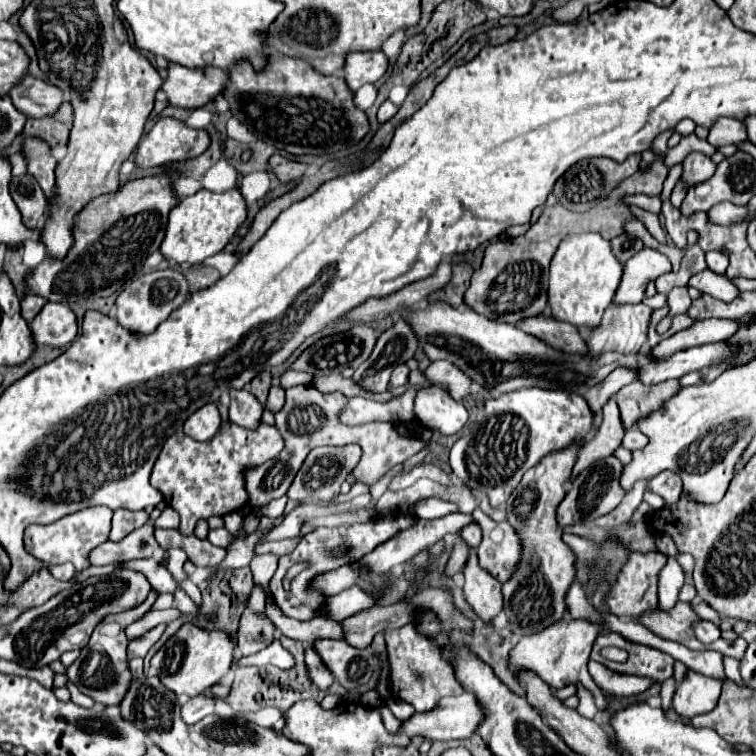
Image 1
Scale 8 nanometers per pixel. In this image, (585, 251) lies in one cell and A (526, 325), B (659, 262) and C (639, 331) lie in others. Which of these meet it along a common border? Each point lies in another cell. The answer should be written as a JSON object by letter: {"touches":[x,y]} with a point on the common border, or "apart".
{"A":{"touches":[565,321]},"B":{"touches":[618,285]},"C":{"touches":[601,319]}}

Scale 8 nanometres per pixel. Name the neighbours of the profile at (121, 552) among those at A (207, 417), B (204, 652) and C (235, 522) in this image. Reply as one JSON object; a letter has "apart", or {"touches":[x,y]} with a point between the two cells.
{"A":"apart","B":"apart","C":"apart"}

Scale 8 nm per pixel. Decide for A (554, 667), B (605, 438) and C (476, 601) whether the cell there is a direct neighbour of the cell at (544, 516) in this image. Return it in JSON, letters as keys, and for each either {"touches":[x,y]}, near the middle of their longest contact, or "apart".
{"A":{"touches":[542,630]},"B":{"touches":[572,467]},"C":{"touches":[502,596]}}

